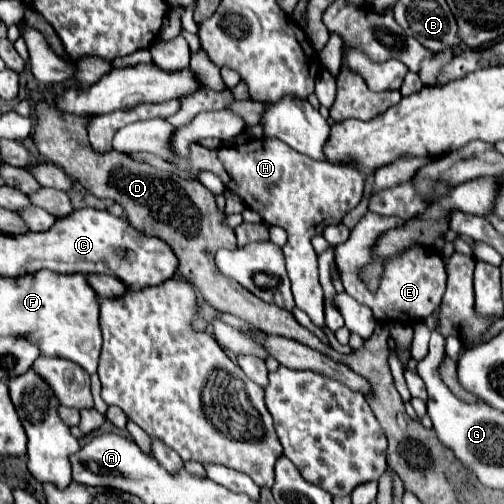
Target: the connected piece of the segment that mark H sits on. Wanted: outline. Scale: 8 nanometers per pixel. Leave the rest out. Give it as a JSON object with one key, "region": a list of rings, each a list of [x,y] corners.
{"region":[[[250,138],[248,144],[237,147],[210,149],[192,146],[192,158],[172,162],[180,170],[200,172],[210,170],[218,176],[224,186],[236,192],[246,206],[256,210],[266,224],[280,226],[288,234],[288,244],[282,246],[286,258],[288,278],[296,306],[302,308],[316,326],[324,326],[324,292],[318,282],[318,260],[310,244],[310,238],[322,234],[324,226],[340,224],[344,214],[350,212],[362,198],[364,176],[350,166],[338,166],[330,162],[318,162],[300,152],[288,148],[282,140],[272,138]]]}

